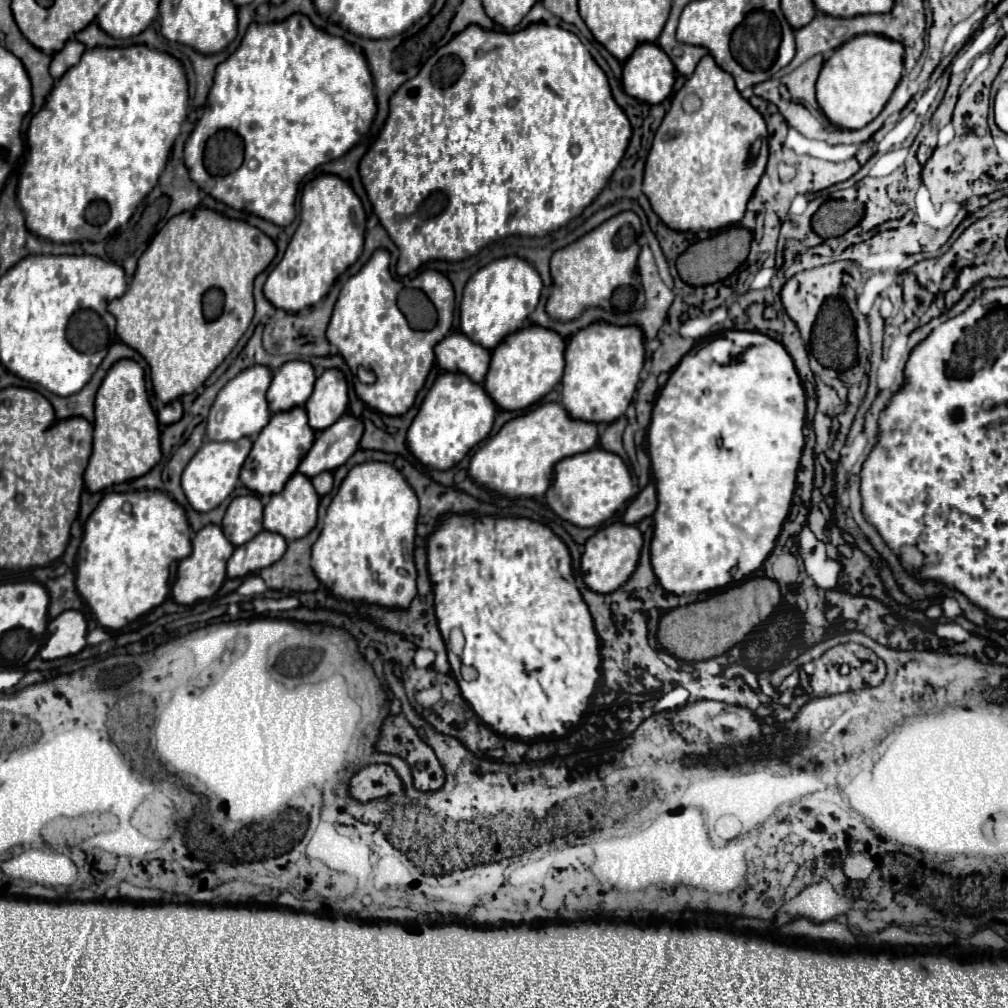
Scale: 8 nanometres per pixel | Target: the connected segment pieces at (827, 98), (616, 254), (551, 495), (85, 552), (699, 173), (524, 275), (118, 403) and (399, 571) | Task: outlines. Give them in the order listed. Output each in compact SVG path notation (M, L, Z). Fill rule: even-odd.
M858 35L838 47L824 63L816 83L816 99L828 121L852 131L874 121L902 77L902 55L904 47L898 41L880 35Z
M624 211L614 215L576 243L554 253L550 261L552 269L552 295L546 303L546 313L556 321L578 319L588 307L610 309L612 293L618 287L640 287L636 259L640 253L638 237L642 233L638 215Z
M594 447L588 453L578 453L572 457L566 457L564 461L560 461L554 469L554 481L546 493L546 503L550 505L550 509L562 517L564 521L576 525L576 527L598 527L604 521L608 521L616 511L624 509L626 503L632 497L632 476L630 469L616 453L604 451L602 447Z
M160 491L108 493L102 497L84 525L84 537L76 557L76 589L90 605L101 627L122 629L126 623L132 623L140 615L164 603L164 599L170 595L170 563L188 557L190 551L190 525L186 521L184 509L172 497Z
M710 55L702 57L692 77L672 97L672 105L654 135L652 149L646 159L642 191L648 197L654 213L674 231L696 233L696 231L716 231L716 229L740 225L748 199L752 197L766 169L769 156L767 136L767 125L762 115L740 95L740 91L734 85L732 75L722 71L716 65L716 61L712 61ZM690 93L694 93L702 101L700 109L694 113L686 113L682 107L684 97ZM756 139L762 141L761 150L754 159L748 161L746 159L750 157L748 145L752 145L752 141Z
M504 257L492 261L478 273L474 273L460 303L460 331L474 343L492 351L504 337L522 329L528 315L536 309L542 291L542 279L538 271L524 259Z
M118 361L102 381L96 393L94 451L84 473L86 489L96 493L106 487L138 479L160 461L158 419L148 403L144 387L144 369L136 361Z
M376 461L352 467L328 507L318 541L312 545L312 569L318 581L346 601L408 609L416 597L416 519L416 493L398 469Z

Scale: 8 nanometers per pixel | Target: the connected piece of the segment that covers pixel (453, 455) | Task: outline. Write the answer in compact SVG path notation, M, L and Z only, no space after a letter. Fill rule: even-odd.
M442 373L424 397L420 411L408 429L408 449L422 465L446 471L458 465L470 453L470 449L488 437L494 415L496 405L484 393L482 385L468 381L468 377L460 373Z

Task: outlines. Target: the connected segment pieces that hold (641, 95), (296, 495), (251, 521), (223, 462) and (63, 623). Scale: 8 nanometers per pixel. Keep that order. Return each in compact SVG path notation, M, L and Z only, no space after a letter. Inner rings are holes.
M656 43L640 45L624 63L624 91L650 105L662 103L672 93L674 79L674 65Z
M294 473L284 489L270 497L264 505L264 529L282 535L286 541L294 541L306 537L316 527L316 511L318 511L318 493L312 489L312 483L302 473Z
M254 495L232 499L222 521L222 531L234 547L248 543L262 531L262 501Z
M242 437L238 441L222 441L222 443L208 441L200 447L196 457L192 457L192 461L188 463L188 467L182 473L182 489L194 511L206 513L206 511L214 509L234 491L234 487L238 483L240 467L242 467L244 459L248 457L250 449L252 449L252 441L248 437Z
M64 611L48 625L48 641L40 649L44 661L76 655L86 645L86 621L80 611Z

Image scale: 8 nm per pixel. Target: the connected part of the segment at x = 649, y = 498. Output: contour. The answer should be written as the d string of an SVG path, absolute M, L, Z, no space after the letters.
M648 483L638 495L636 499L628 505L626 513L624 513L624 523L628 525L636 525L642 519L650 517L656 511L656 489L652 483Z

